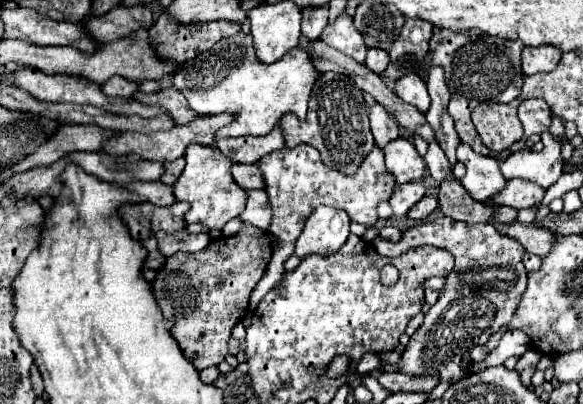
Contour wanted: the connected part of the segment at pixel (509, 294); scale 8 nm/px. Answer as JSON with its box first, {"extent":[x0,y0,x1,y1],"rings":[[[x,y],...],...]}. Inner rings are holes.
{"extent":[374,216,528,380],"rings":[[[438,216],[432,218],[420,226],[414,226],[410,230],[404,232],[404,242],[386,242],[382,236],[374,238],[374,248],[380,256],[386,258],[398,258],[400,254],[404,254],[408,248],[412,246],[440,246],[448,252],[452,252],[452,256],[456,258],[454,270],[450,272],[450,276],[446,278],[446,286],[440,292],[438,302],[428,310],[424,324],[416,330],[416,334],[410,338],[406,350],[402,352],[402,360],[398,364],[400,372],[404,374],[414,374],[414,376],[428,376],[428,374],[440,374],[442,380],[450,380],[450,378],[460,378],[468,368],[470,368],[470,356],[468,350],[472,346],[478,344],[486,344],[488,338],[500,330],[502,324],[510,322],[510,318],[514,316],[514,310],[518,308],[520,296],[526,290],[526,278],[528,272],[522,264],[522,256],[526,254],[526,250],[522,248],[520,242],[516,242],[514,238],[508,238],[504,234],[500,234],[494,226],[490,224],[466,224],[466,222],[458,222],[446,216]]]}

